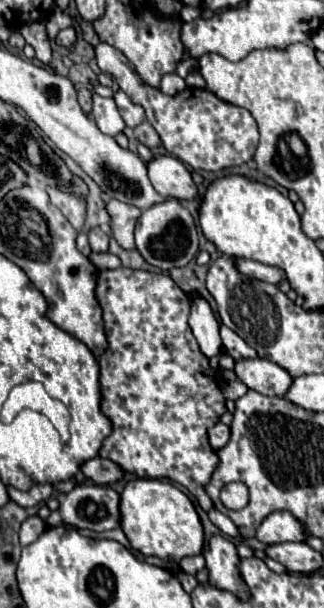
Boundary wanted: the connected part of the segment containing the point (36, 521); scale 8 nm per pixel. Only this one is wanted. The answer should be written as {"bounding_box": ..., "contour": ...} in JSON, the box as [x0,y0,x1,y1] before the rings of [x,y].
{"bounding_box":[20,515,44,547],"contour":[[[36,515],[36,517],[28,517],[22,527],[20,527],[20,545],[26,547],[30,543],[34,543],[44,531],[44,521]]]}

